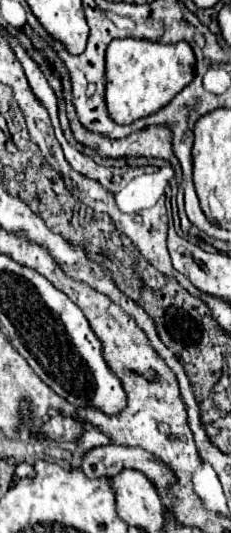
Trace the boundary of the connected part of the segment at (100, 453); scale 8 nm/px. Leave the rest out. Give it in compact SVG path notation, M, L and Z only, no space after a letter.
M107 445L87 451L81 461L81 471L91 479L103 475L113 477L125 467L143 471L159 489L175 483L175 473L171 473L171 469L163 465L163 461L155 461L155 457L151 457L151 453L147 453L145 449Z

